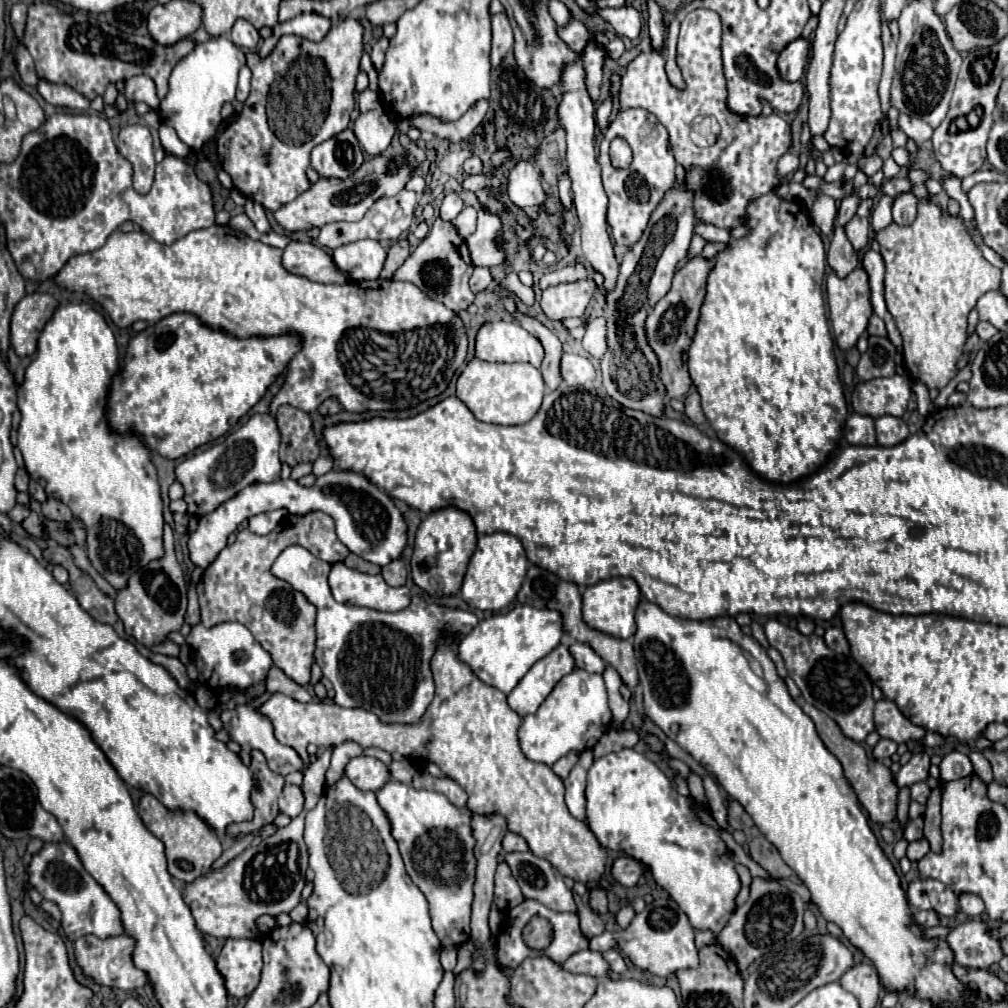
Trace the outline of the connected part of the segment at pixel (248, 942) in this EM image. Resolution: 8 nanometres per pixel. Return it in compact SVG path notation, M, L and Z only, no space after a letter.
M226 939L216 967L224 977L228 995L242 999L248 997L258 981L262 969L262 945L252 939Z

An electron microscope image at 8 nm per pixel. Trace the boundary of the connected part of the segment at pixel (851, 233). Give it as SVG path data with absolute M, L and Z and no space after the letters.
M854 215L848 223L846 223L846 235L850 239L850 243L854 245L856 251L860 251L862 247L868 245L868 235L870 235L870 221L866 217L858 217Z

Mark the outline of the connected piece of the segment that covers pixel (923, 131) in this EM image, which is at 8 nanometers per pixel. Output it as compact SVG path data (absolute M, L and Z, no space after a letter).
M900 115L898 119L902 131L916 143L916 145L922 145L924 141L928 141L932 137L932 129L930 125L926 125L924 121L918 121L916 117L908 117L908 115Z

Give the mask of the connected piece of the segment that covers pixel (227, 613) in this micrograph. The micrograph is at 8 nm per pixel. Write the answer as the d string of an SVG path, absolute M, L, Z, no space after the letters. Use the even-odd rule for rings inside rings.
M312 511L306 515L288 515L280 521L278 529L274 529L274 533L268 533L266 537L242 529L236 541L224 547L214 559L214 563L204 571L196 593L204 627L214 627L226 621L244 623L256 637L256 641L272 655L274 665L280 667L286 677L290 677L298 685L306 685L310 681L310 667L314 663L316 649L316 607L300 591L294 591L286 581L274 577L270 571L274 559L288 545L302 545L312 555L322 557L328 563L344 561L350 553L336 537L334 519L330 515L322 511ZM256 607L268 607L272 613L260 613L256 611Z

